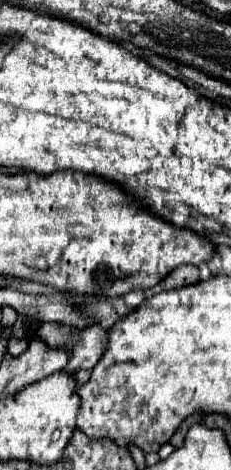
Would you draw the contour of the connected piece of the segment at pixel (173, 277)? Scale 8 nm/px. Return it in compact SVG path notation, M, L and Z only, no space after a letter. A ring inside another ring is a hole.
M180 265L162 279L162 289L176 289L200 281L200 271L194 265Z

